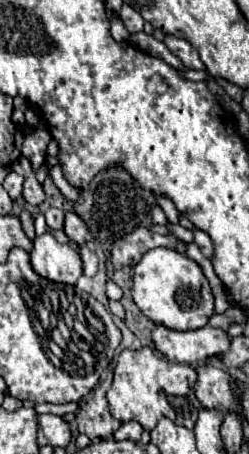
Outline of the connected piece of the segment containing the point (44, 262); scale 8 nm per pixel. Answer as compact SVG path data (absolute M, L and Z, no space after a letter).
M51 232L35 238L31 266L39 276L63 284L77 284L83 272L79 252L69 244L59 244Z

